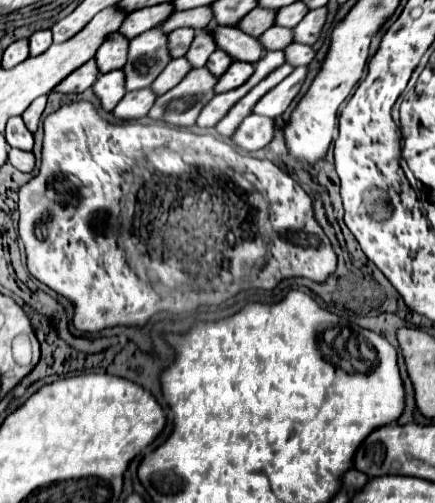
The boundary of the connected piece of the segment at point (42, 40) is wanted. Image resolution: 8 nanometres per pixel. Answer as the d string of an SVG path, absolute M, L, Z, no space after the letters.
M37 31L29 37L29 41L31 41L31 55L41 55L41 53L45 53L45 49L51 47L53 33L51 31Z

